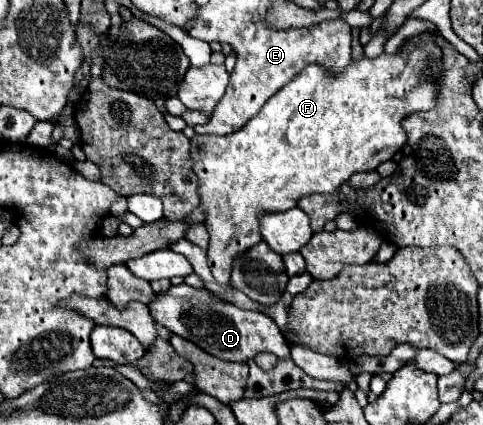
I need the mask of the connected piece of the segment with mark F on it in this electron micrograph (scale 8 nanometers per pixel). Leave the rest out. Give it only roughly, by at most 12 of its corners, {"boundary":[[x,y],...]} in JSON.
{"boundary":[[440,47],[308,65],[190,139],[214,281],[432,109]]}

